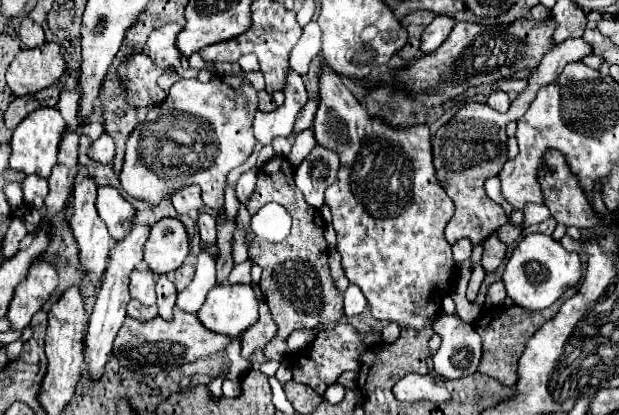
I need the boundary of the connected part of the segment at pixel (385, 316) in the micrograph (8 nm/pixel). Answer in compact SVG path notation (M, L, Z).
M331 68L321 70L319 98L319 108L311 126L315 140L323 148L333 148L333 152L341 156L337 180L325 190L325 204L333 214L331 224L337 232L337 252L341 254L345 276L351 284L361 288L371 314L377 320L389 320L397 322L401 328L411 326L417 330L433 326L433 320L441 314L443 294L449 294L453 288L457 266L451 254L451 244L443 236L455 206L435 178L429 126L417 124L399 128L381 118L369 116L365 106L361 106Z

